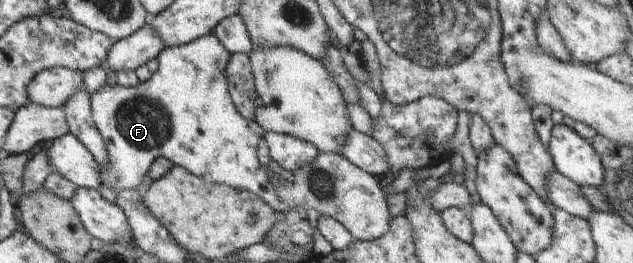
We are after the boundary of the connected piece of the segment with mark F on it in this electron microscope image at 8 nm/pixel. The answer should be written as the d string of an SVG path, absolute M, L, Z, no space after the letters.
M212 32L183 45L166 47L157 56L158 70L147 81L138 83L138 86L106 84L89 94L93 119L109 154L107 167L99 166L102 185L112 188L116 193L124 189L136 189L144 176L149 174L154 160L164 157L206 182L254 193L278 214L285 214L291 209L279 199L256 153L258 142L266 131L255 120L248 122L242 118L229 95L225 68L230 55Z

